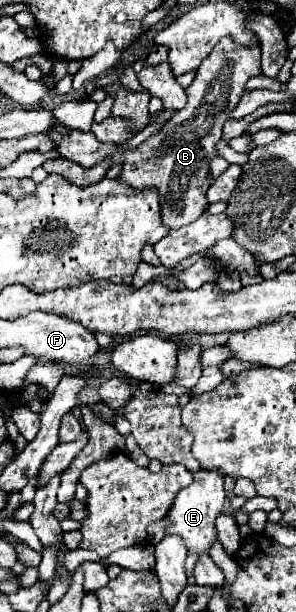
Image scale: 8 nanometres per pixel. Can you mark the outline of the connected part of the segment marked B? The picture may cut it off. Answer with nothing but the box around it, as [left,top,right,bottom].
[45,35,261,229]

